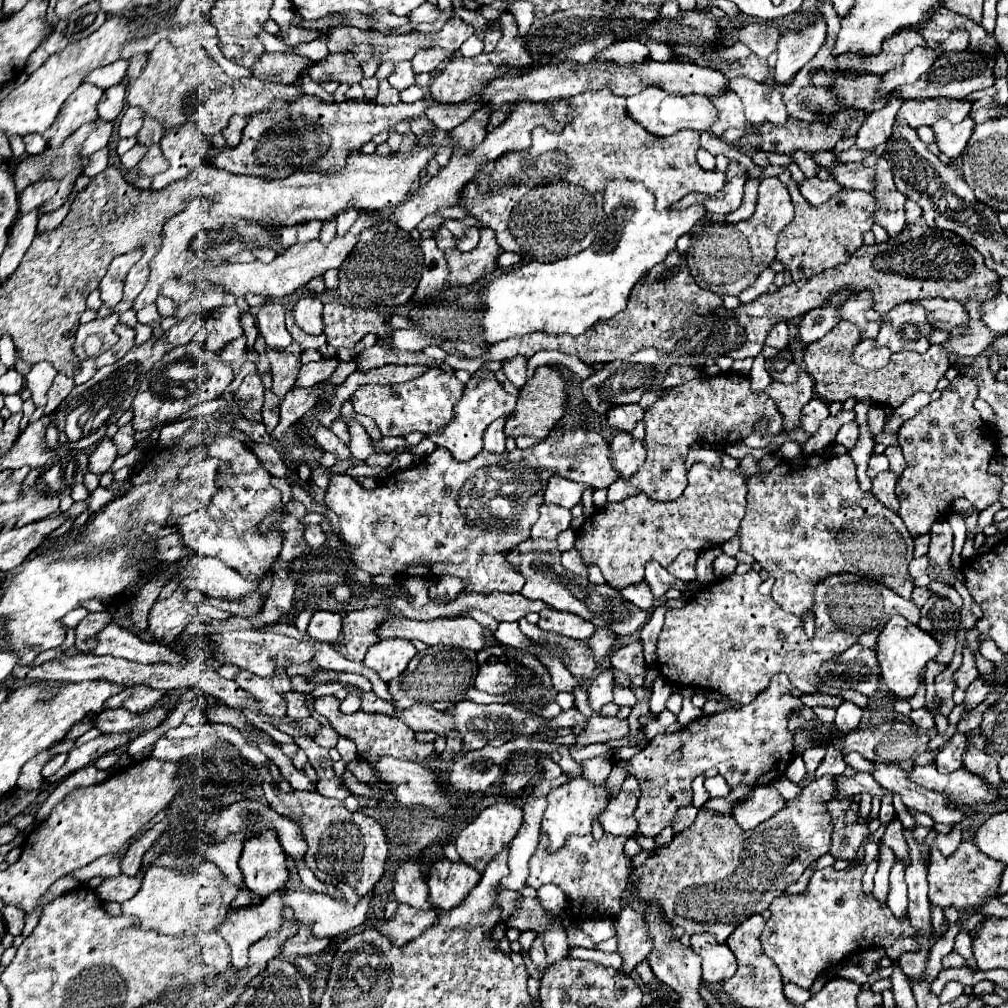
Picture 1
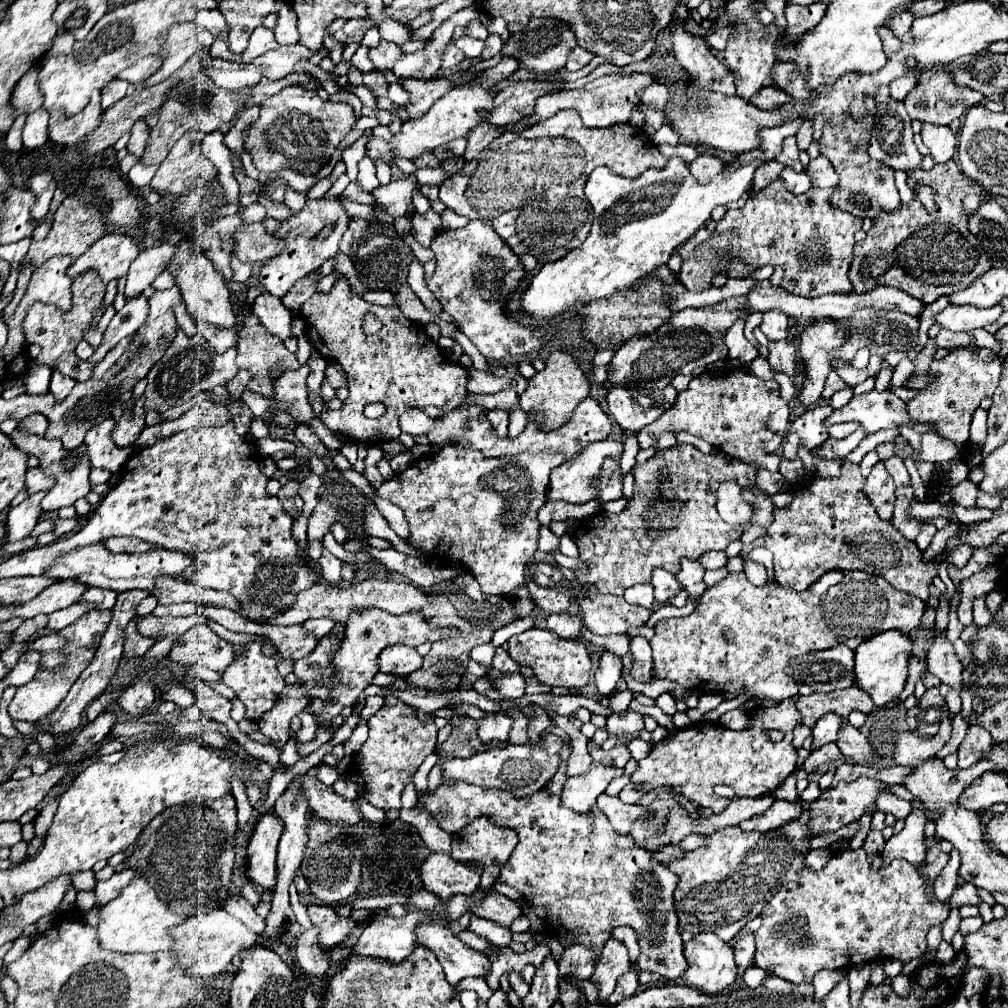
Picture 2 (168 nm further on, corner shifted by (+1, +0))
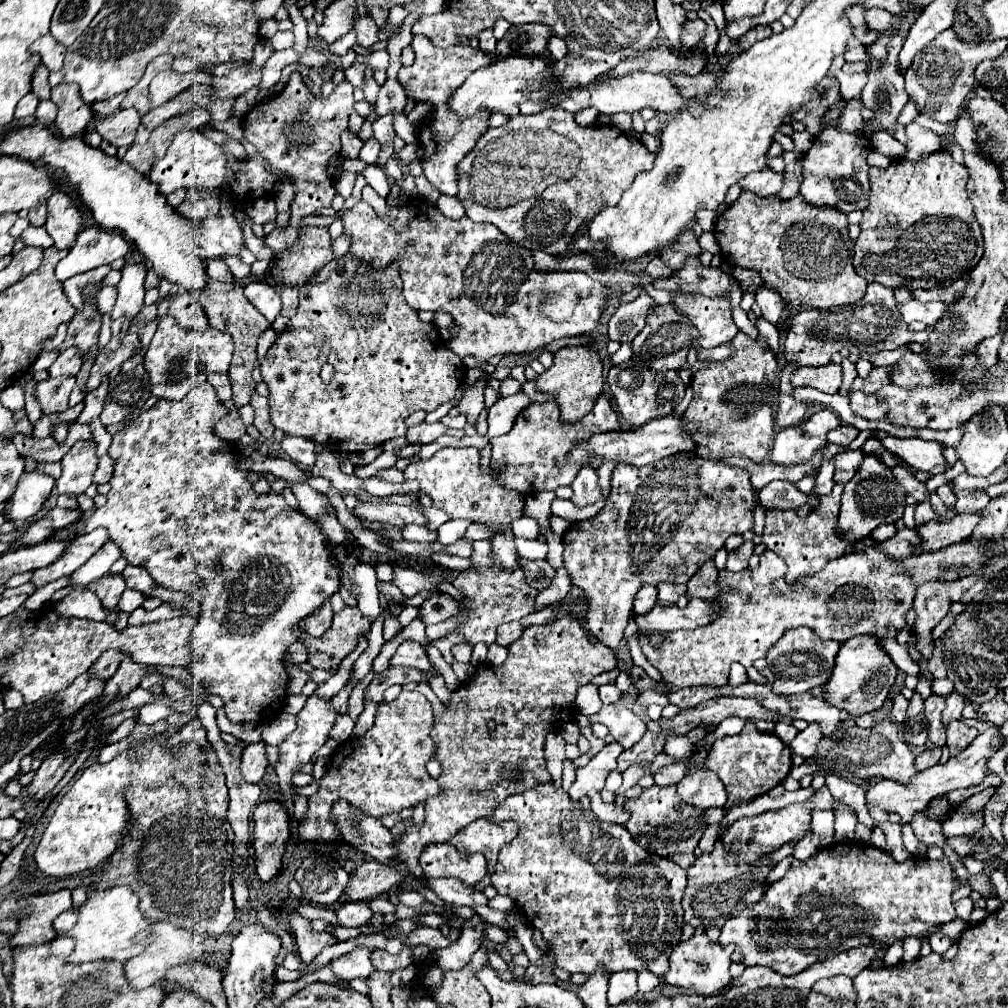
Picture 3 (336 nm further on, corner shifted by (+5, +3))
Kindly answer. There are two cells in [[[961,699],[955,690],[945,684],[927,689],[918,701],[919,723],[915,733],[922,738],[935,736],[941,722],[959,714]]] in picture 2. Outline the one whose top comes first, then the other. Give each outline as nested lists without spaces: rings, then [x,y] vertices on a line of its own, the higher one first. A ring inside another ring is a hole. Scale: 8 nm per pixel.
[[[942,684],[939,687],[939,694],[943,697],[947,705],[947,710],[949,710],[950,716],[958,715],[961,711],[961,697],[956,693],[951,687]]]
[[[939,688],[927,689],[918,701],[919,723],[916,734],[922,738],[932,738],[939,731],[941,722],[950,718],[949,710],[939,694]]]

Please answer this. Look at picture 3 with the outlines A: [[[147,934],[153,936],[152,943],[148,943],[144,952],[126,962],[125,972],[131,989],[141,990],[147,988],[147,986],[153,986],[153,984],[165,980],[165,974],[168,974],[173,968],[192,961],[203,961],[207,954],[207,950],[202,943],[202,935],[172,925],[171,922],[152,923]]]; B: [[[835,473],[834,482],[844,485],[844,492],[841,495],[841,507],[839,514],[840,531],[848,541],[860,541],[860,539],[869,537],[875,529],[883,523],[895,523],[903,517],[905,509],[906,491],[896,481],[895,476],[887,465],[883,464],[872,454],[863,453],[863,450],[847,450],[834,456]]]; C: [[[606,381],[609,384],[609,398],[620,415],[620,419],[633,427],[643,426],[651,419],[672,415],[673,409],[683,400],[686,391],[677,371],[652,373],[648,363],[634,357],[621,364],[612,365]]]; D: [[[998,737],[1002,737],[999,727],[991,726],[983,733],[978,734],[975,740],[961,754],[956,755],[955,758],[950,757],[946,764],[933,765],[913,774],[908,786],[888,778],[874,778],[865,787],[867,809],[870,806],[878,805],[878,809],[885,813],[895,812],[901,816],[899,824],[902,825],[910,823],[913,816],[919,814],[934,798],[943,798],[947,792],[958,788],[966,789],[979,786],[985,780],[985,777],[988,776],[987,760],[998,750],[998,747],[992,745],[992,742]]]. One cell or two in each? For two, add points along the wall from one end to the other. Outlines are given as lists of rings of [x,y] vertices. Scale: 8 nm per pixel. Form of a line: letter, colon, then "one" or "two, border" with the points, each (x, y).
A: one
B: two, border (866, 455), (855, 471), (854, 476), (843, 484)
C: one
D: one

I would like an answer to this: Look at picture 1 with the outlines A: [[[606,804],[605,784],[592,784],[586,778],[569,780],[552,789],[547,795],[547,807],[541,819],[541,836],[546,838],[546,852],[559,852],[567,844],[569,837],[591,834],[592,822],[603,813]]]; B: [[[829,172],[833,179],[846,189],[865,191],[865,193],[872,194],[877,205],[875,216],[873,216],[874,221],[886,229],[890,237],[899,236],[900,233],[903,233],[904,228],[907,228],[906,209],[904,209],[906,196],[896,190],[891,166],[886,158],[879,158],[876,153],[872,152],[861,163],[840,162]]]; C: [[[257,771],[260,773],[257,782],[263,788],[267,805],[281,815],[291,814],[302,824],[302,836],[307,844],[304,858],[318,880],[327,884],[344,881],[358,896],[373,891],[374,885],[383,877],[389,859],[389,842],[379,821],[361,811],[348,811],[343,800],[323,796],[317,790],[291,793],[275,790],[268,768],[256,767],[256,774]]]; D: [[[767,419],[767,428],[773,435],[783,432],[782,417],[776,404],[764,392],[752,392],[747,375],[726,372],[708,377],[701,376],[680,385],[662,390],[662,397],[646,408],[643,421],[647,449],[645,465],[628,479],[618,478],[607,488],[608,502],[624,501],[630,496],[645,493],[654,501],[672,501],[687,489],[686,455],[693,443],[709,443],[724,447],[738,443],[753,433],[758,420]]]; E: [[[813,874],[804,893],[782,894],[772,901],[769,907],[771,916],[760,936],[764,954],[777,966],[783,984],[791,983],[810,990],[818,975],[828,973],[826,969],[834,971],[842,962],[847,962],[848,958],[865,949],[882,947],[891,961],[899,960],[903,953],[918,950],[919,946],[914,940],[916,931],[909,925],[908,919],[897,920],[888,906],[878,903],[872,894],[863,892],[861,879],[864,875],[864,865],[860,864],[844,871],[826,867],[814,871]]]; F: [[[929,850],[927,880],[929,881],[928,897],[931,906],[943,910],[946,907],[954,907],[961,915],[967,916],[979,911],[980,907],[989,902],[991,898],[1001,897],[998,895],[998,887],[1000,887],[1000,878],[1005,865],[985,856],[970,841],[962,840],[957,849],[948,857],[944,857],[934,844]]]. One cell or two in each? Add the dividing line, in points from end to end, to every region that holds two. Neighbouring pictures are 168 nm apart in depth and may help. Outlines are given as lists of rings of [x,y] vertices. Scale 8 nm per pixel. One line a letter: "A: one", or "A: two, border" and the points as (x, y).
A: one
B: two, border (879, 158), (874, 165), (874, 187), (871, 193)
C: one
D: one
E: one
F: one

